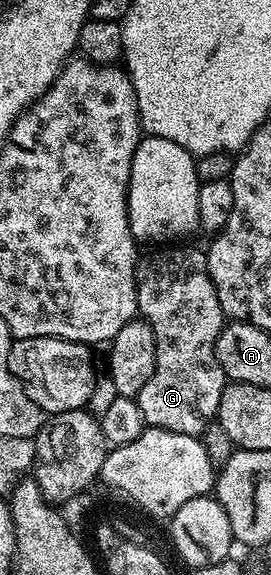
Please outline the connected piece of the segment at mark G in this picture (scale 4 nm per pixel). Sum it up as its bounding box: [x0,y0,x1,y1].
[135,246,227,437]

